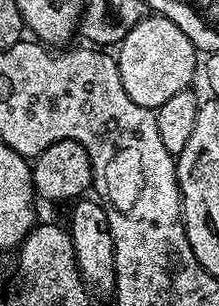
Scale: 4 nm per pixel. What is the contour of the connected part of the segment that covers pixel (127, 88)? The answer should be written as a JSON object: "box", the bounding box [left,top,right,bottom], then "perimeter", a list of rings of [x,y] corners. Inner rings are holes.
{"box":[116,16,200,111],"perimeter":[[[161,16],[142,18],[140,24],[122,38],[116,57],[120,80],[124,80],[124,92],[128,92],[136,104],[153,111],[157,111],[164,100],[176,96],[176,92],[187,89],[194,78],[194,69],[200,66],[200,54],[194,49],[192,40],[188,40],[172,20]]]}

